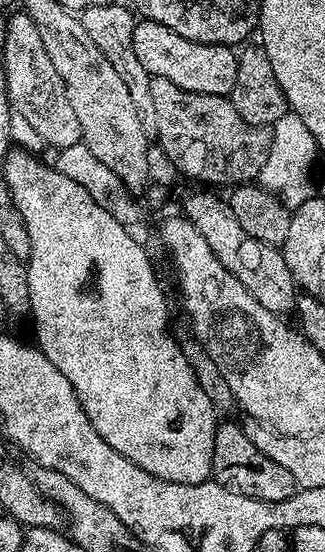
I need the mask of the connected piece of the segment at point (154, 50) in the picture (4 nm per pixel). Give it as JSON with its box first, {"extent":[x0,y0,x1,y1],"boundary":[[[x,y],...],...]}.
{"extent":[133,20,237,97],"boundary":[[[136,20],[133,27],[133,52],[141,59],[141,67],[152,77],[169,79],[169,83],[177,83],[185,91],[197,91],[205,95],[225,97],[233,91],[233,83],[237,83],[236,50],[230,45],[210,45],[197,43],[193,39],[185,39],[185,35],[177,35],[177,31],[169,31],[156,21]]]}

